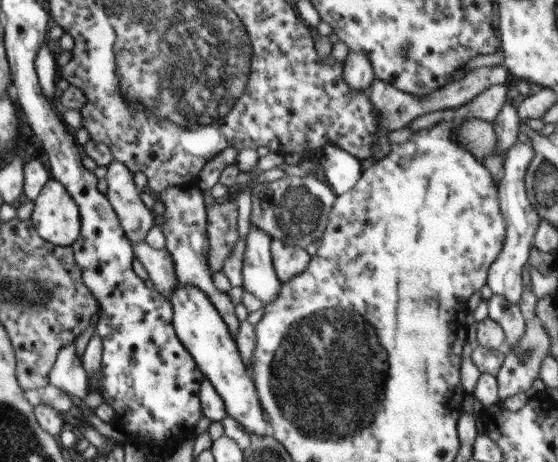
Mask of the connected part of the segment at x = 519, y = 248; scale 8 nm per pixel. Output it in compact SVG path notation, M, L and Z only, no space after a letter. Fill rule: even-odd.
M517 141L510 147L503 163L504 177L498 183L499 204L506 222L505 238L498 257L487 271L487 284L494 294L502 295L510 303L518 304L523 292L522 269L530 259L530 247L541 219L532 207L525 188L525 173L534 155L533 145Z

